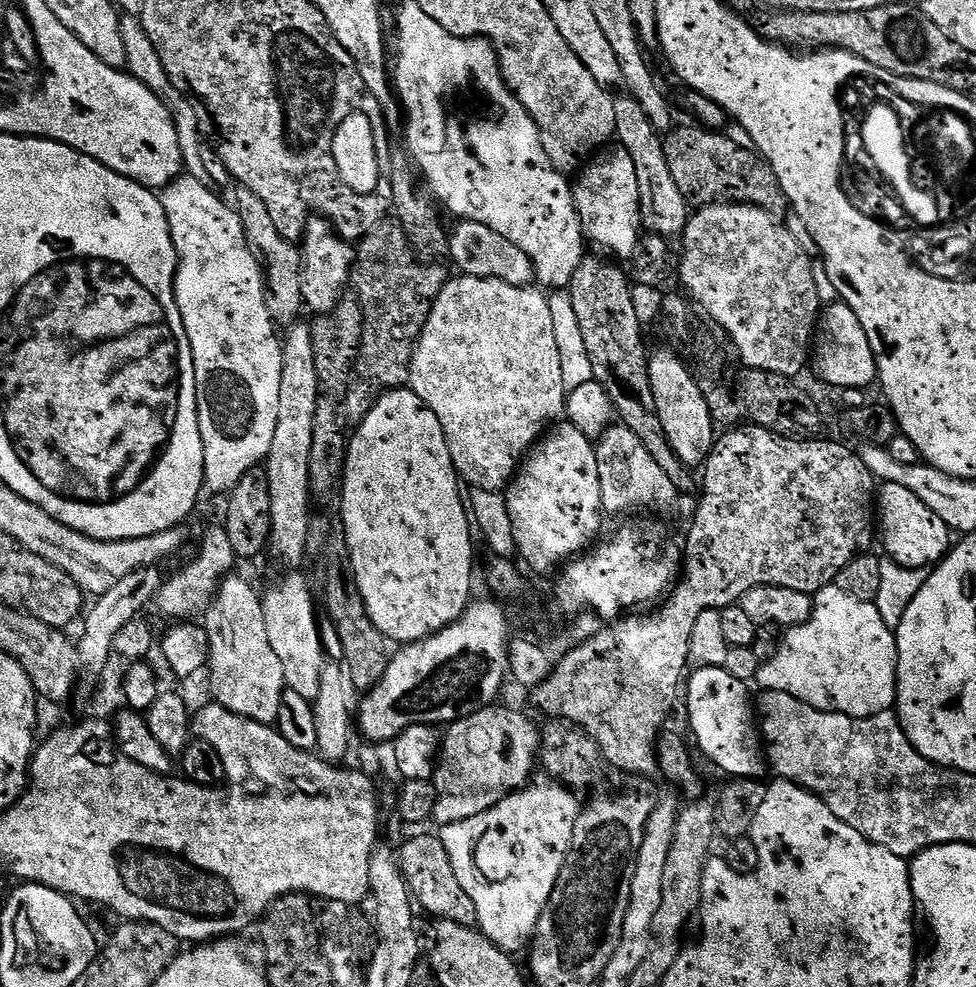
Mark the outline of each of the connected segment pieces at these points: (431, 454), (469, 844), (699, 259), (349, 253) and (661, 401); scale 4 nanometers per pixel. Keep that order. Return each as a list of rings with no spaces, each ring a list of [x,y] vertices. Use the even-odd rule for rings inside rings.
[[[407,387],[398,388],[384,393],[366,418],[355,429],[356,437],[351,437],[348,445],[348,456],[344,459],[344,486],[342,489],[342,519],[344,521],[344,537],[348,543],[348,561],[352,563],[352,572],[356,575],[356,585],[366,602],[368,616],[382,630],[382,634],[396,641],[397,645],[413,644],[415,640],[425,640],[427,636],[433,636],[446,626],[450,626],[468,607],[472,596],[472,536],[474,540],[474,528],[470,523],[470,512],[466,507],[465,497],[460,496],[461,481],[452,455],[450,446],[446,442],[446,434],[442,430],[442,422],[432,413]]]
[[[559,783],[524,786],[477,817],[439,829],[462,890],[474,902],[476,924],[490,942],[516,954],[529,943],[540,915],[554,894],[582,804]]]
[[[717,202],[703,205],[699,210],[693,211],[688,218],[688,225],[684,227],[682,243],[684,252],[680,256],[678,280],[684,283],[683,291],[690,297],[693,305],[704,307],[704,312],[732,339],[736,352],[740,355],[741,365],[744,368],[757,368],[763,372],[773,372],[783,376],[799,377],[799,372],[806,368],[810,360],[810,349],[813,347],[813,337],[816,335],[817,321],[821,316],[822,303],[820,304],[820,288],[816,285],[816,272],[812,269],[812,260],[804,253],[802,245],[796,241],[796,236],[788,228],[780,225],[777,217],[771,216],[761,208],[752,204],[733,204],[731,202]]]
[[[316,214],[304,226],[302,237],[302,298],[304,307],[312,314],[323,314],[334,310],[334,306],[345,295],[344,287],[350,284],[352,265],[356,263],[353,245],[345,240],[332,226],[331,220]]]
[[[655,351],[649,355],[650,390],[654,390],[656,413],[658,418],[662,418],[662,430],[666,430],[666,438],[674,454],[678,454],[683,464],[700,466],[712,453],[714,443],[712,411],[708,409],[708,403],[698,382],[692,377],[691,367],[679,355],[677,356],[672,352]]]

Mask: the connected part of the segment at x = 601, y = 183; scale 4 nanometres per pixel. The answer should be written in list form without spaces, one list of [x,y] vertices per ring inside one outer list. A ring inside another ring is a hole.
[[[619,146],[601,151],[595,158],[588,160],[575,177],[574,195],[576,213],[580,219],[580,227],[584,229],[587,243],[605,248],[600,249],[605,253],[613,252],[608,253],[613,257],[621,256],[616,257],[621,261],[631,261],[642,235],[638,170],[634,170],[634,158],[630,158],[630,154]]]

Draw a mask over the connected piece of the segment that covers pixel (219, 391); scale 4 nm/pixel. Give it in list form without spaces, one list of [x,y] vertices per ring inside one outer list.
[[[181,174],[163,188],[159,193],[160,205],[168,219],[172,241],[176,247],[176,301],[182,314],[182,322],[186,326],[186,334],[190,338],[190,350],[194,358],[194,374],[196,375],[196,405],[198,406],[198,422],[204,447],[204,482],[207,491],[231,493],[246,473],[259,469],[267,461],[270,454],[270,442],[274,442],[274,429],[278,426],[278,393],[282,386],[282,340],[278,335],[277,325],[272,323],[270,310],[266,310],[266,294],[264,293],[264,271],[254,258],[250,246],[246,242],[246,234],[242,230],[242,222],[236,209],[224,204],[208,189],[203,180],[187,174]]]

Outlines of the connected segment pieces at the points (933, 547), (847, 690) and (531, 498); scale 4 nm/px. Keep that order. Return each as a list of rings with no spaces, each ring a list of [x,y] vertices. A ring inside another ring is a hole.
[[[881,483],[874,501],[874,516],[878,521],[878,544],[884,547],[883,555],[903,568],[931,569],[953,547],[954,536],[946,522],[942,522],[922,498],[914,498],[906,486]]]
[[[834,586],[815,593],[812,613],[805,624],[787,629],[779,641],[774,658],[761,663],[755,683],[770,692],[785,692],[822,712],[841,712],[854,718],[866,718],[887,712],[896,702],[896,667],[898,650],[896,634],[882,622],[875,603],[858,602]]]
[[[560,423],[536,441],[506,489],[516,551],[536,572],[559,569],[563,560],[579,557],[600,532],[602,509],[593,441],[573,424]]]

